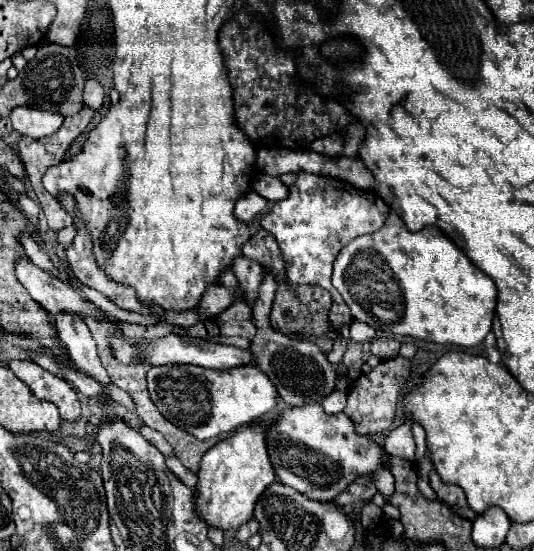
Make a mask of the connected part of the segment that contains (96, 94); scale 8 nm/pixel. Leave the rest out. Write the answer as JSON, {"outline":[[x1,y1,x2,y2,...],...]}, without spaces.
{"outline":[[88,78,86,88,84,88,84,102,90,108,98,110,102,106,102,102,104,102,104,96,106,96,106,92,104,92,102,84,98,80,94,80,94,78]]}

